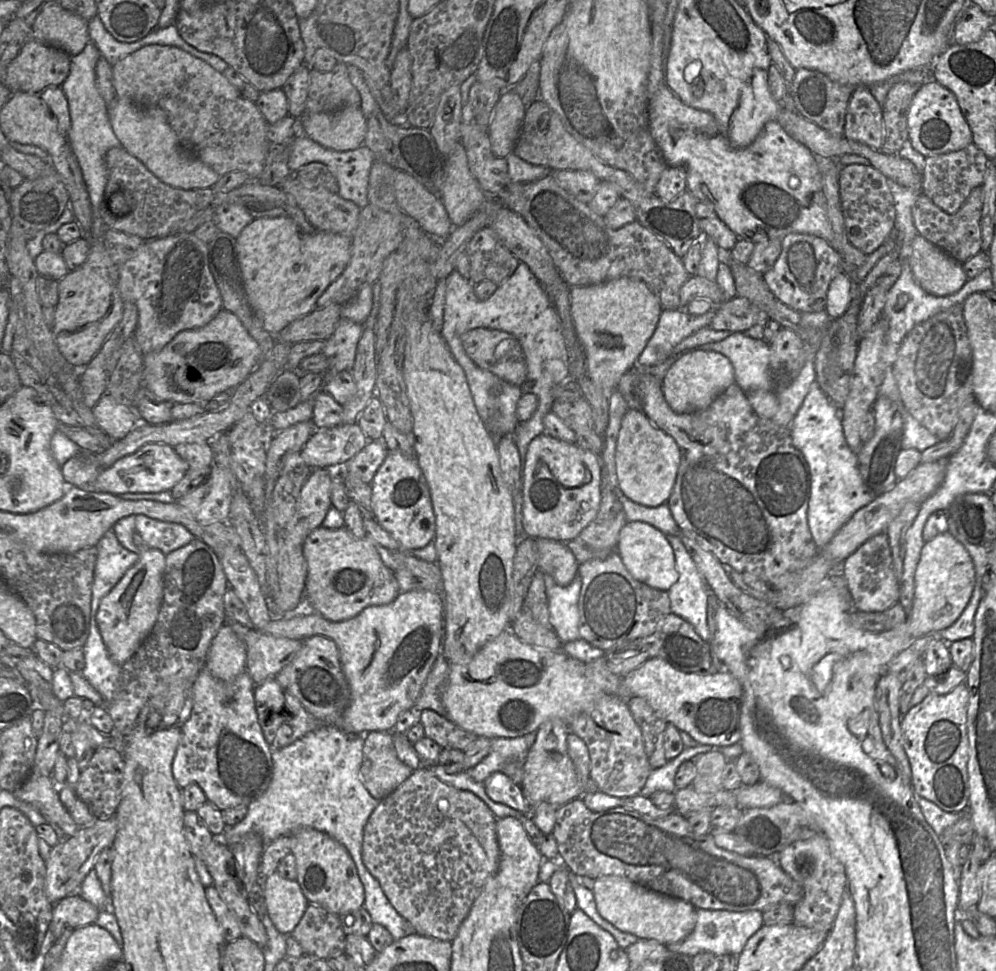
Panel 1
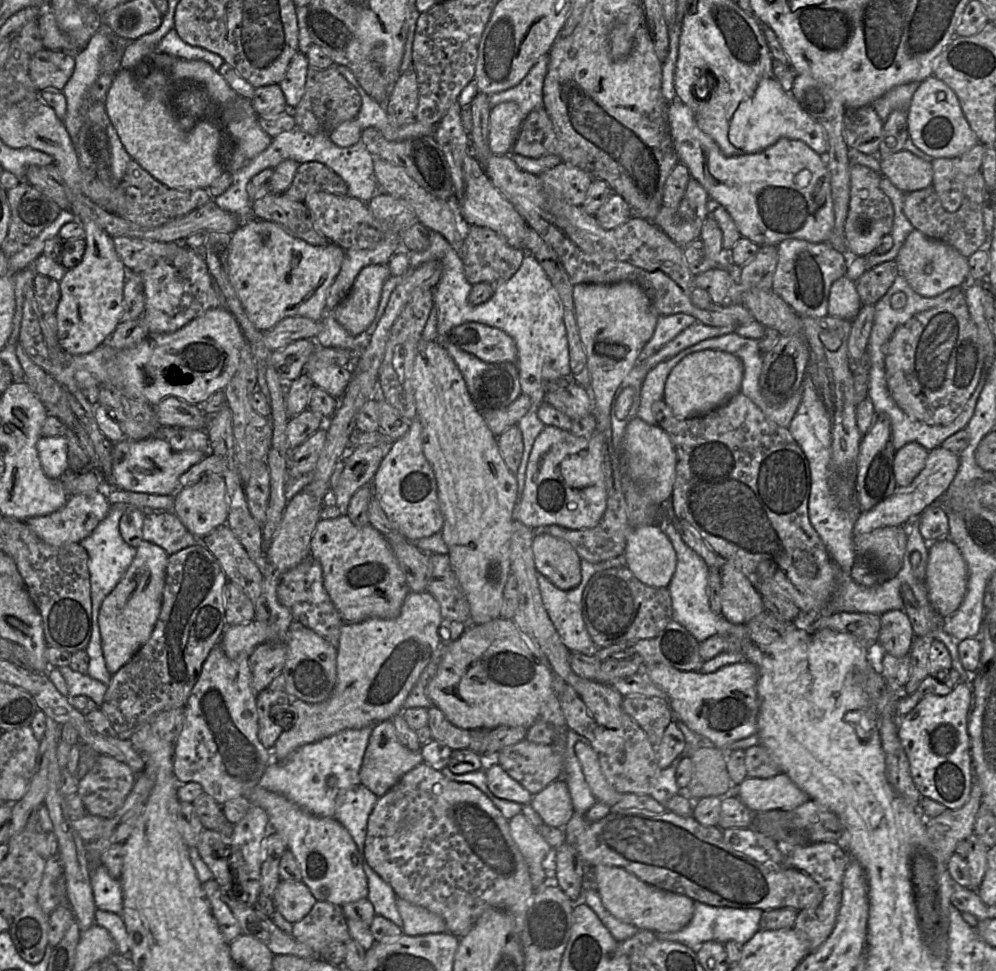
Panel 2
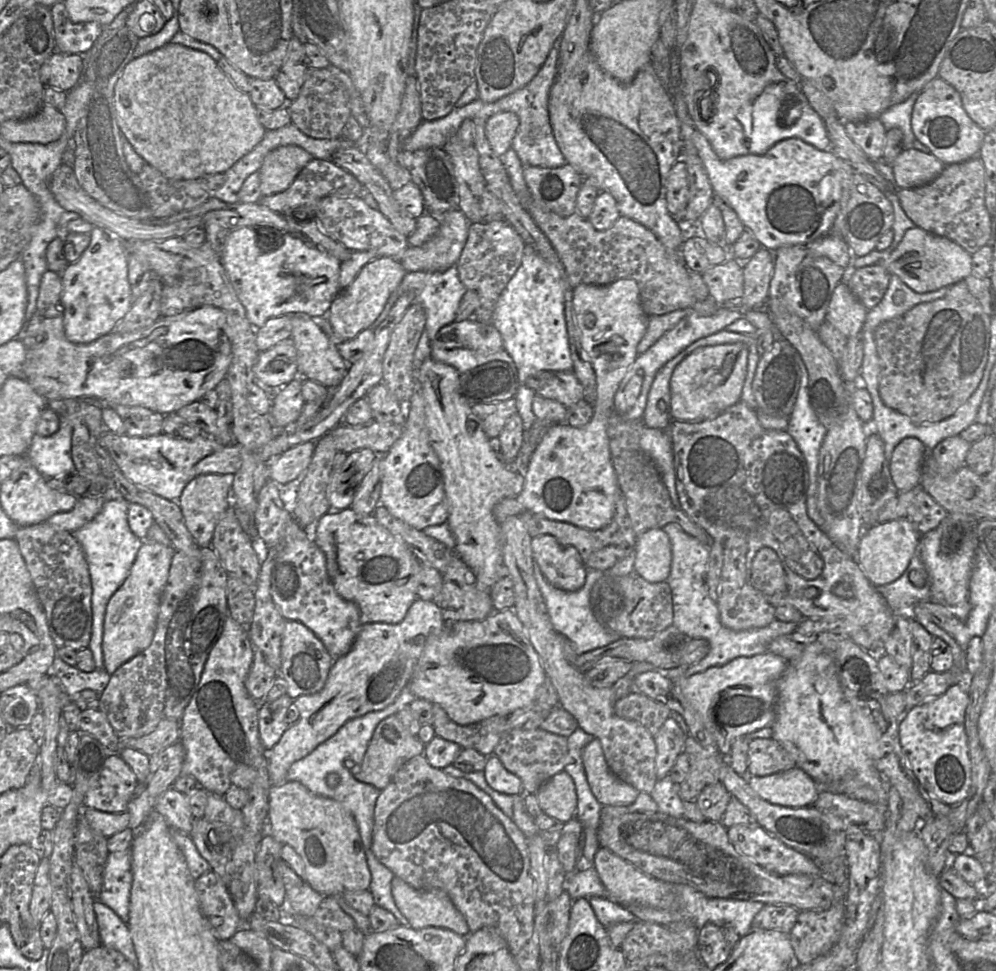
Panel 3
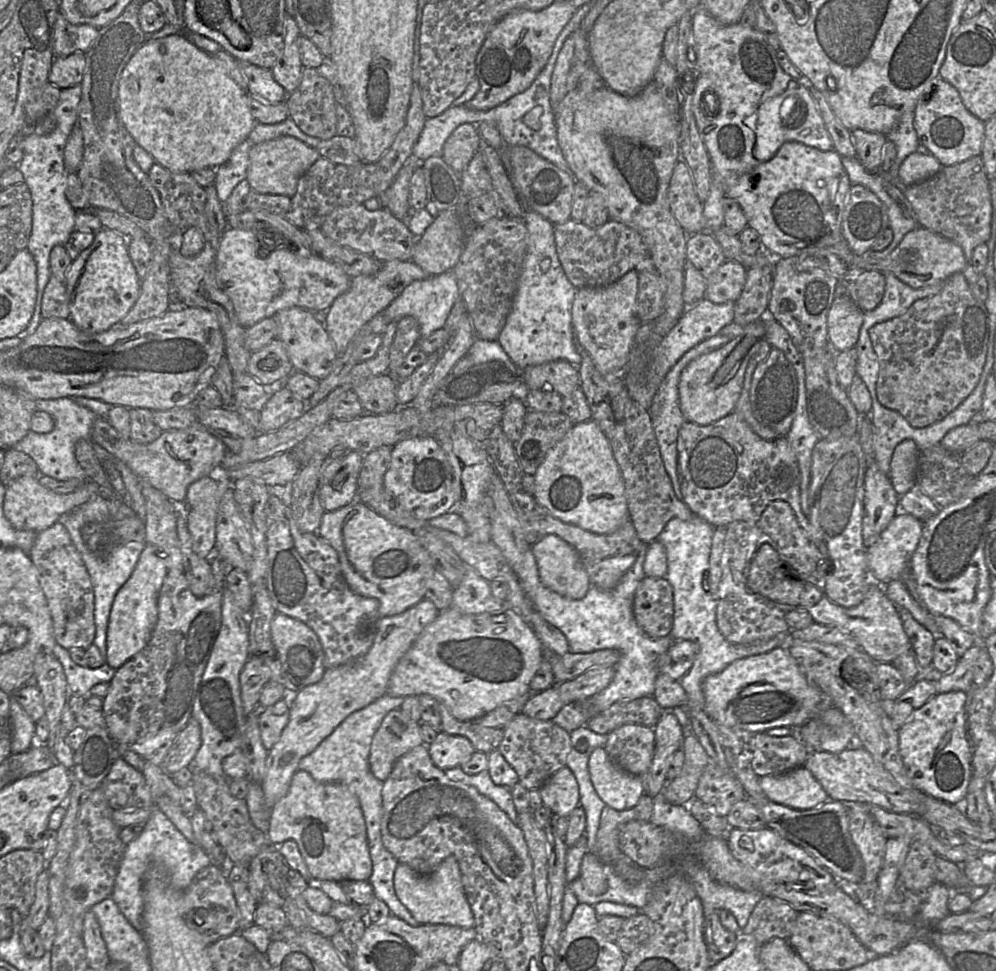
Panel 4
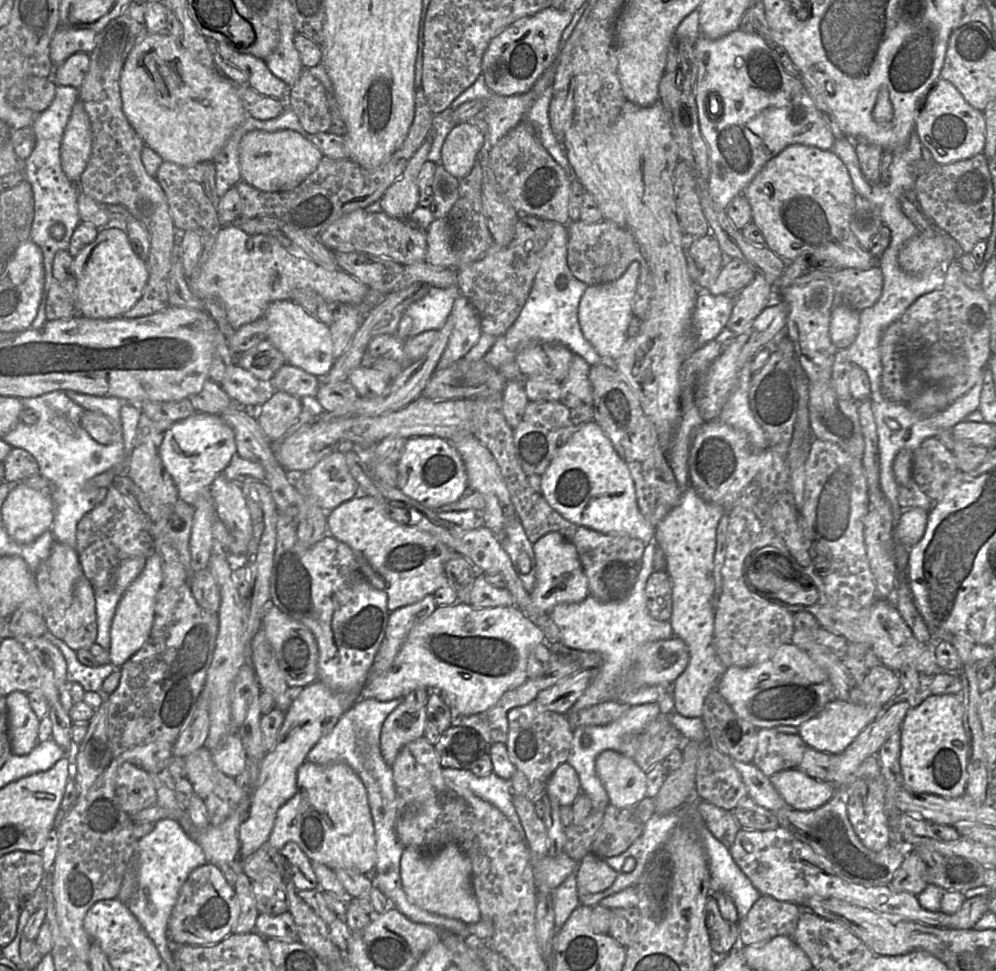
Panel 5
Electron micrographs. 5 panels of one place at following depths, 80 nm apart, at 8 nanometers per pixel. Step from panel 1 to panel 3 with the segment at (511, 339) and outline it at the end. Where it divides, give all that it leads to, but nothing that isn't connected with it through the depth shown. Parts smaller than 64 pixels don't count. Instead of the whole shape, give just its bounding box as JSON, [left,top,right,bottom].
[430,320,504,353]

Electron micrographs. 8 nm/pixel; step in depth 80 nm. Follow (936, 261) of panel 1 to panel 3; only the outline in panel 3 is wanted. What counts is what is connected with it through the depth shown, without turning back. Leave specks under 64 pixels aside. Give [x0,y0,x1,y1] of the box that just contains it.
[878,226,972,293]

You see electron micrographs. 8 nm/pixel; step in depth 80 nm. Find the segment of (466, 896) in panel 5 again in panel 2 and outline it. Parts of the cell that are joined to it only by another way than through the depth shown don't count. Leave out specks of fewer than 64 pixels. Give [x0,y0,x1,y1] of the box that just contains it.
[396,898,447,936]

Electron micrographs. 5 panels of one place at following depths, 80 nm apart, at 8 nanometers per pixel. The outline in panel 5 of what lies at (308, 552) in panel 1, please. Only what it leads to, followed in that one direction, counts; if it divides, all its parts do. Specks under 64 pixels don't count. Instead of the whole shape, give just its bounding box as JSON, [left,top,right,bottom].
[326,493,454,612]

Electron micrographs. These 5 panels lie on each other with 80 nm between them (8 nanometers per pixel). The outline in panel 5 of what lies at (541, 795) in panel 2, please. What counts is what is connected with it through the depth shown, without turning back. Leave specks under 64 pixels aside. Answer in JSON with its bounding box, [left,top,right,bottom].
[545,763,581,806]

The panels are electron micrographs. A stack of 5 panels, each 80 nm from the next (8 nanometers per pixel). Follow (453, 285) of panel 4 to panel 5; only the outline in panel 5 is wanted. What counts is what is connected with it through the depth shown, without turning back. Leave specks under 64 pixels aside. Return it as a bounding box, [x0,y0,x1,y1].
[404,286,459,337]

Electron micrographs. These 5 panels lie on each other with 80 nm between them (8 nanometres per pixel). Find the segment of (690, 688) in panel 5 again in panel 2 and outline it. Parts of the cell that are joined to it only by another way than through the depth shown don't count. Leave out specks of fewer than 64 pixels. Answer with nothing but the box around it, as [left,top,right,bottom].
[659,523,748,673]

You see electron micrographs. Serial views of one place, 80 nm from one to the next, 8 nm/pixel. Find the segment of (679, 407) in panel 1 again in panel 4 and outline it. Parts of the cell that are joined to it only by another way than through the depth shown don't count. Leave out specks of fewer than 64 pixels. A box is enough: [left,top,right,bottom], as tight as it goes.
[678,320,764,426]

